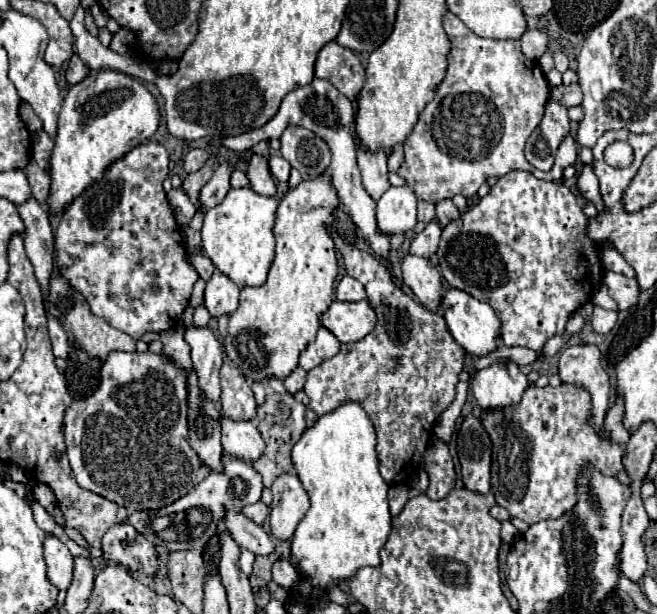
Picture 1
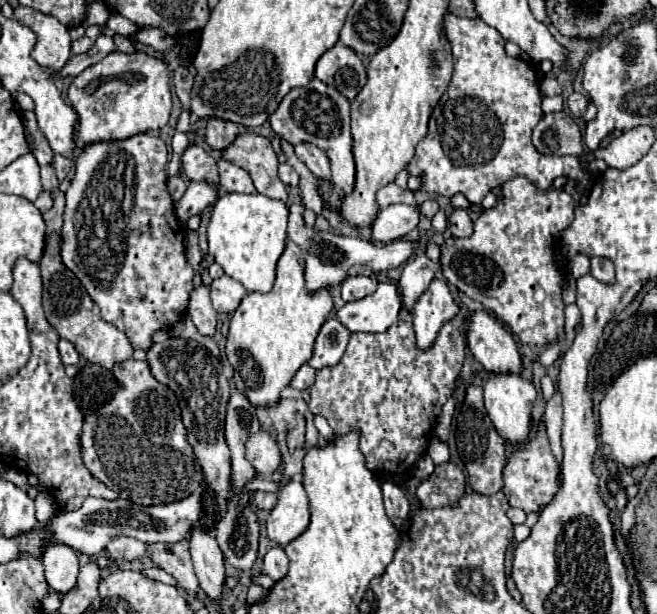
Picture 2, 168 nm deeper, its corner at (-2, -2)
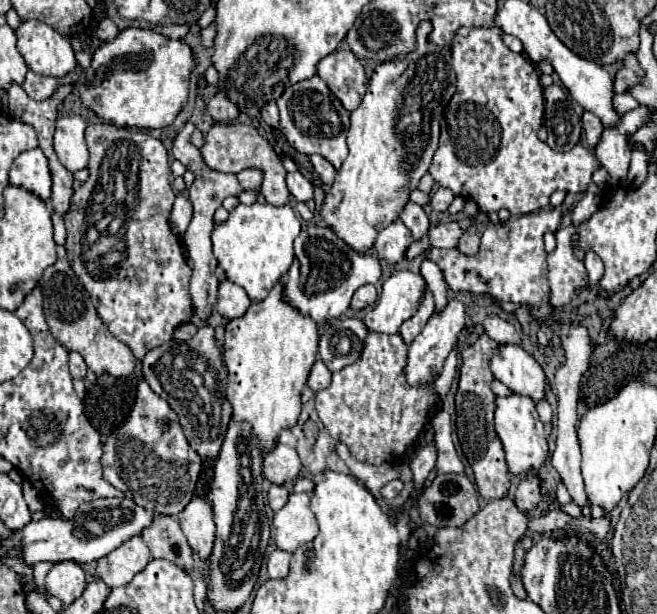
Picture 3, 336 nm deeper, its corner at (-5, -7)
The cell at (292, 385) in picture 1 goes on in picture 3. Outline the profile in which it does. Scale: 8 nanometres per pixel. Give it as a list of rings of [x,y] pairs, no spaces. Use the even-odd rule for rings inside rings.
[[[317,360],[315,362],[315,366],[311,368],[311,374],[309,374],[309,380],[307,380],[307,386],[311,388],[311,390],[323,390],[323,388],[327,388],[329,384],[331,384],[331,372],[327,370],[327,366],[321,362],[321,360]]]

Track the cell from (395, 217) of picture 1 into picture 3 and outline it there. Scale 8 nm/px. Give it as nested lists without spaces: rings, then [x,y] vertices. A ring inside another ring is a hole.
[[[397,220],[379,232],[375,250],[383,262],[387,262],[389,266],[395,266],[401,260],[405,260],[405,252],[411,242],[413,240],[411,240],[407,226],[401,220]]]

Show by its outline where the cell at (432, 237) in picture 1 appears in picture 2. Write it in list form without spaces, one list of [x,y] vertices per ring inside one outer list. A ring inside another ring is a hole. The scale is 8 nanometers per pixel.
[[[420,249],[416,255],[412,255],[402,271],[400,287],[402,287],[402,299],[408,311],[412,311],[414,301],[426,291],[426,285],[434,279],[434,273],[440,269],[438,263],[434,263],[424,249]]]

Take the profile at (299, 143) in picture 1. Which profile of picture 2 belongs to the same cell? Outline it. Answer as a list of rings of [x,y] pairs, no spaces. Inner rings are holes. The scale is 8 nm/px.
[[[298,143],[294,145],[294,153],[318,179],[330,179],[330,161],[320,147],[312,143]]]

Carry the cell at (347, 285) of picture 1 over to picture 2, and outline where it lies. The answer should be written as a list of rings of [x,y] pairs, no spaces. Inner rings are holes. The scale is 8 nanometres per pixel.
[[[346,277],[342,281],[342,299],[344,301],[358,301],[364,299],[368,295],[372,295],[376,291],[376,281],[370,277]]]

